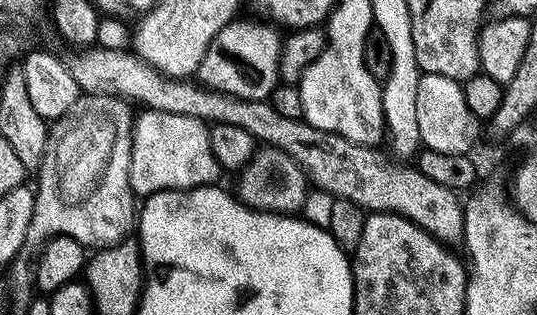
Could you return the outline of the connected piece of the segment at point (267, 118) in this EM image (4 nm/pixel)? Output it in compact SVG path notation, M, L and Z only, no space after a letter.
M96 44L91 48L84 48L74 53L78 54L67 55L66 65L71 81L85 94L109 94L115 98L123 98L129 104L141 102L139 105L149 110L174 112L178 116L197 118L205 124L234 124L238 128L246 128L246 132L250 132L250 136L254 136L257 143L281 150L286 156L294 160L310 179L311 185L313 187L316 185L318 189L332 194L333 199L345 198L350 200L361 206L365 212L401 214L445 244L459 243L464 237L464 206L462 202L456 199L459 198L457 191L435 183L417 168L408 164L401 164L389 157L387 153L384 153L385 155L379 154L379 149L359 146L357 142L351 142L337 134L314 128L303 118L281 116L273 108L271 101L251 102L250 100L242 100L238 96L222 94L217 90L211 90L208 86L201 86L196 80L168 78L161 70L156 69L127 49L107 50Z

